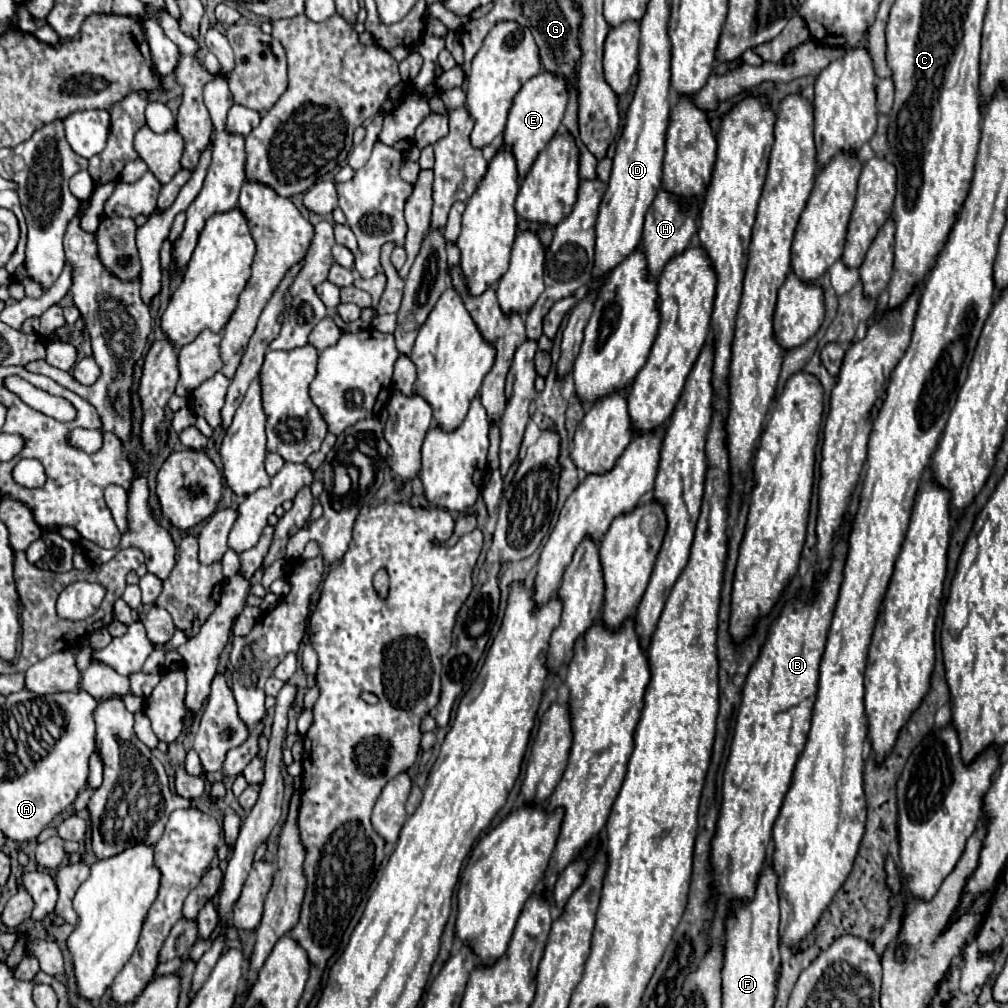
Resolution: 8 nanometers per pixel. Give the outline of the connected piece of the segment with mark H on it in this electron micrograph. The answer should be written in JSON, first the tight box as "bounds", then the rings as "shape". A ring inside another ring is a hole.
{"bounds":[641,190,699,280],"shape":[[[661,190],[657,194],[655,202],[647,210],[645,226],[643,226],[643,238],[641,238],[641,252],[643,252],[645,260],[647,260],[647,276],[651,280],[657,280],[657,276],[663,272],[667,260],[679,256],[689,246],[693,234],[697,232],[697,216],[699,216],[697,204],[693,204],[685,212],[681,202],[677,198],[673,198],[669,192]]]}

